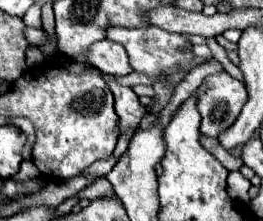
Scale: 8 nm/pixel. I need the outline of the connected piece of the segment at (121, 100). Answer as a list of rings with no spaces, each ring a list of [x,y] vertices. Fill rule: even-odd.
[[[108,78],[106,82],[110,92],[114,94],[114,108],[120,118],[120,134],[134,132],[134,126],[140,124],[142,116],[146,114],[146,108],[138,102],[138,96],[132,88],[118,84],[116,78]]]

